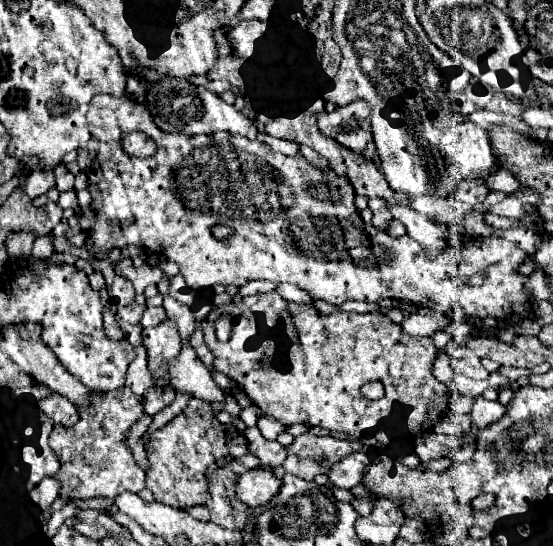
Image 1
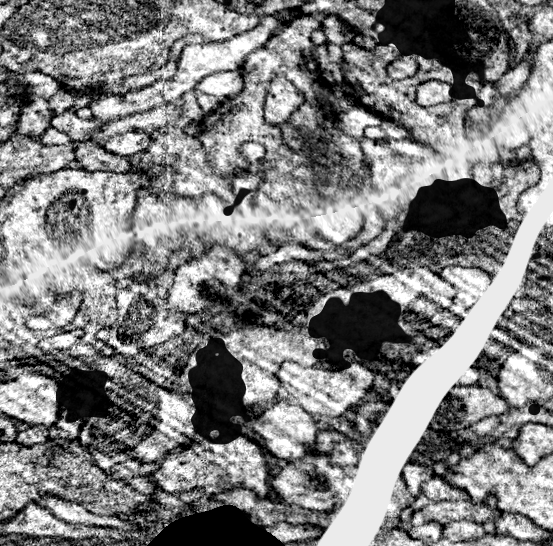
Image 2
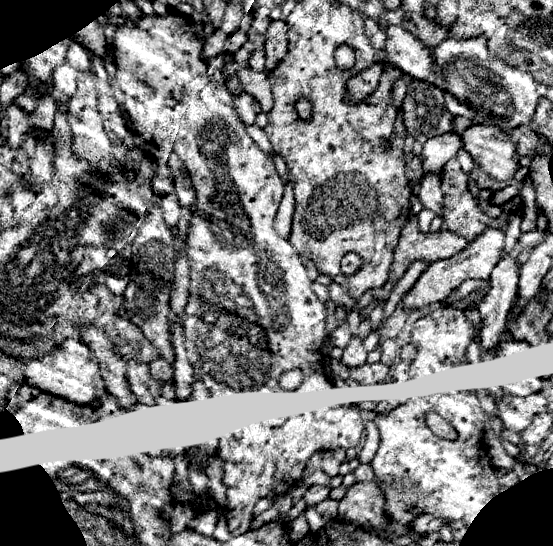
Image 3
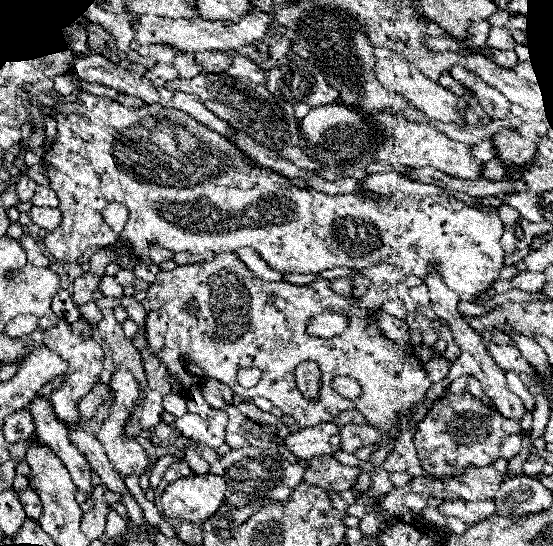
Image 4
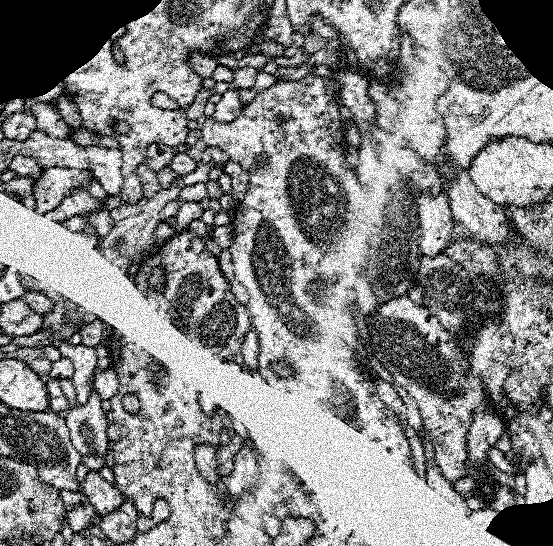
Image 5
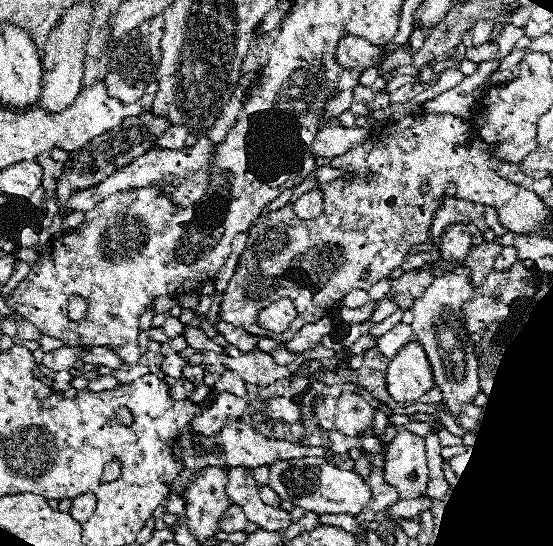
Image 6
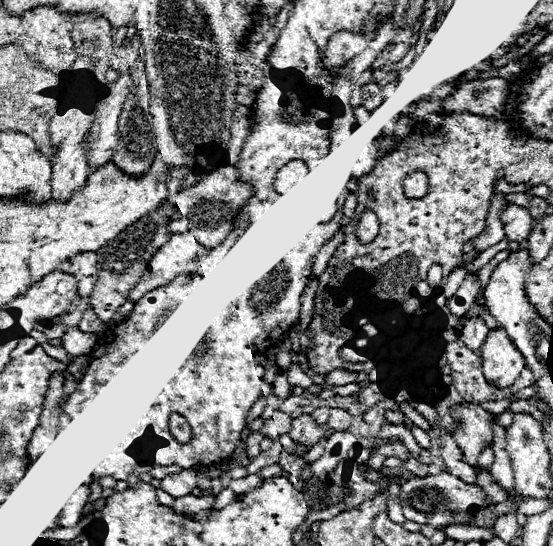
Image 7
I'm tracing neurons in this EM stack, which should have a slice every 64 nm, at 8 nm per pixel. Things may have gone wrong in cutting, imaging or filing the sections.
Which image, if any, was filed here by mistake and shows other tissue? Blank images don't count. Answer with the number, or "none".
2

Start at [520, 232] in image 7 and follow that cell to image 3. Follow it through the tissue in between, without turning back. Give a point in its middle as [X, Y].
[402, 47]

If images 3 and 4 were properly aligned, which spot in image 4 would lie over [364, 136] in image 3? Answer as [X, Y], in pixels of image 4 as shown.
[267, 362]

